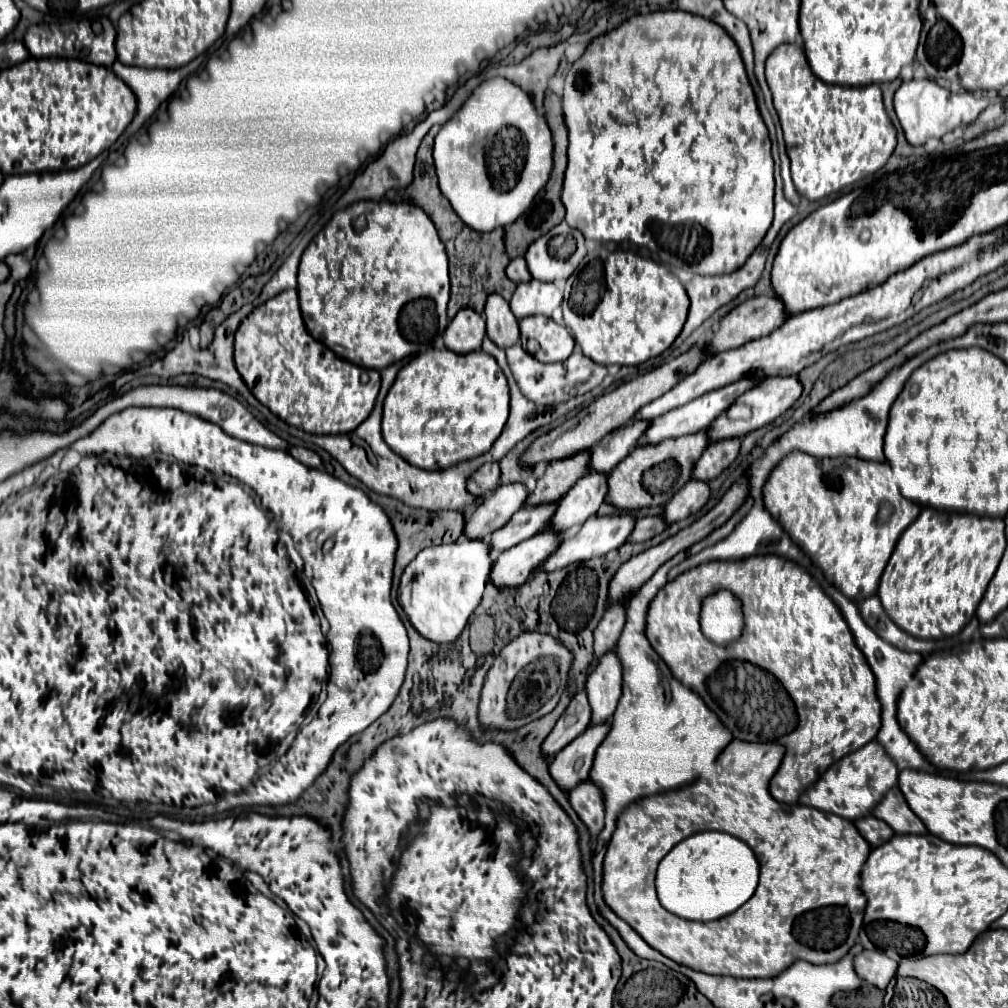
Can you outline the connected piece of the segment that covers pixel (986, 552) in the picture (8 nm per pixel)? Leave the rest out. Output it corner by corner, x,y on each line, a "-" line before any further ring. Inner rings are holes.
924,507
918,519
900,535
884,569
878,597
886,615
918,639
956,635
974,617
1004,547
1004,519

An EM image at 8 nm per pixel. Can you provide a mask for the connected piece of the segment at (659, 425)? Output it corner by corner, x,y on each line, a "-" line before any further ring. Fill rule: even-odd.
736,381
734,385
726,385
726,389
718,389
718,393
706,393
706,397
700,397
698,401
692,401
690,405
684,405
682,409
676,409
674,413
666,413
666,415
654,419
648,425
648,429
644,431
644,435
640,437
638,445
658,445
664,439
676,439
676,437
692,435
692,433
698,433
698,431
706,429
720,413
724,413
736,401
738,395
742,395
746,389
754,387
756,383
758,381

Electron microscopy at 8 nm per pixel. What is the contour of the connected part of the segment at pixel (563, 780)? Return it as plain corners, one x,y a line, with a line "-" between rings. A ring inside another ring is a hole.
602,723
598,727
586,729
578,739
566,745
550,763
550,775
566,793
588,779
592,769
594,753
598,745
604,741
610,723

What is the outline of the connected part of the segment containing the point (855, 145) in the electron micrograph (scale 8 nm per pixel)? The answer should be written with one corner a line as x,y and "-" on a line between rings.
784,43
778,49
774,49
774,53
770,53
770,57
766,59
766,81
772,91
774,107
784,131
792,181
802,197
806,197
808,201
824,199
864,179
866,175
876,173
880,167
886,165
888,157
896,147
896,131
884,111
882,91
878,85
842,87
842,85
824,83
812,73
800,43

